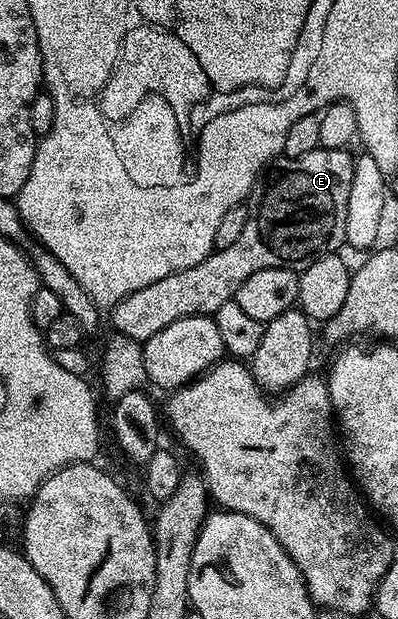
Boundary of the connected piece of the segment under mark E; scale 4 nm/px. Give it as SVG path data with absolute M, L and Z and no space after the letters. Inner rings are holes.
M317 148L301 155L301 159L283 159L268 168L250 190L245 231L241 231L237 243L215 249L197 267L165 275L165 279L125 295L109 313L114 332L140 343L148 341L177 319L214 315L217 307L232 300L241 283L256 271L265 271L265 267L301 271L326 253L342 250L345 206L355 174L355 157L349 153L346 148Z

